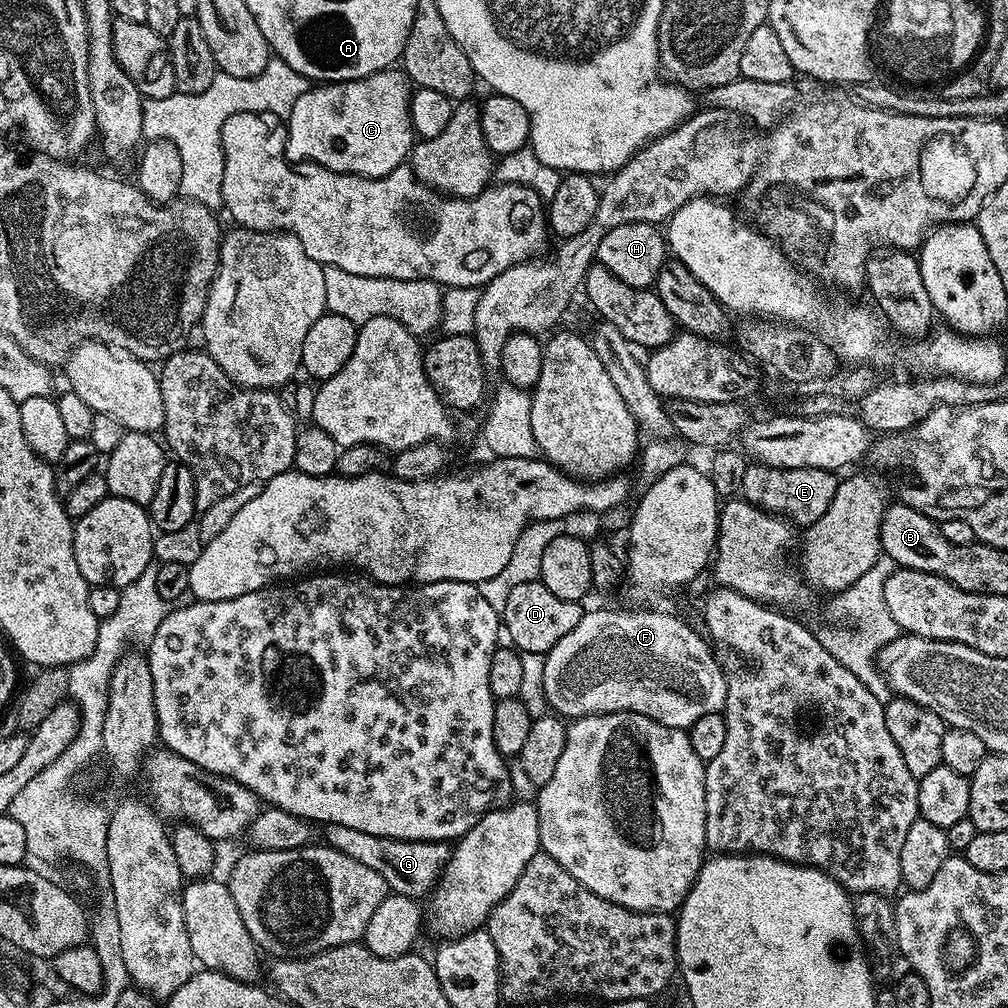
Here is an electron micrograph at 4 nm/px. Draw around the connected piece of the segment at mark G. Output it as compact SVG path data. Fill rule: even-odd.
M337 824L323 825L322 840L327 847L346 854L346 858L354 858L354 862L362 862L362 866L376 871L395 895L413 898L427 897L431 893L444 873L450 855L449 845L444 842L382 838L378 834L366 834L363 830L353 830L351 826Z

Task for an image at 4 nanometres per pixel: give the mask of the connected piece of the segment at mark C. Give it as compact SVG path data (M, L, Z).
M400 70L309 87L286 118L286 155L292 162L317 164L351 176L378 178L390 174L409 159L412 150L411 101L410 81Z

